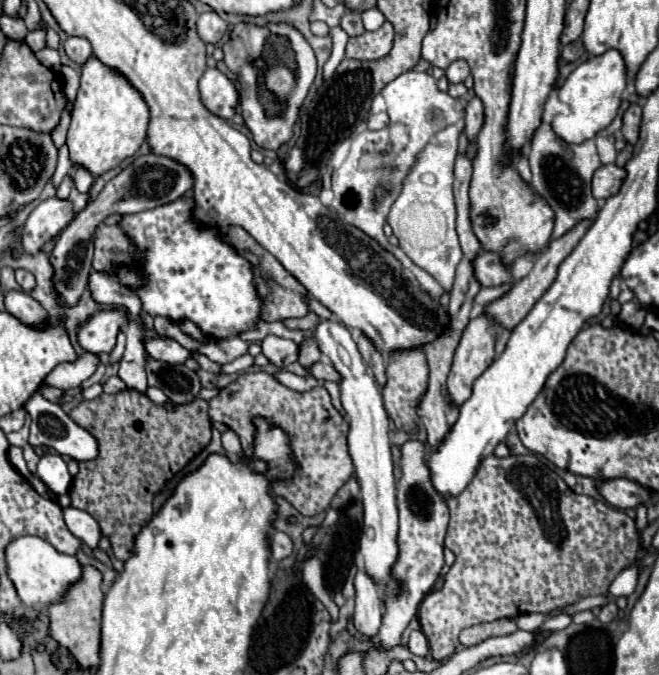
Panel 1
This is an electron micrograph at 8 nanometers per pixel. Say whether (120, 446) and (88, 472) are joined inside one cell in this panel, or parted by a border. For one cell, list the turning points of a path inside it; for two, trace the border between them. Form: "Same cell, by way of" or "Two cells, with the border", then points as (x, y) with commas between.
Same cell, by way of (106, 462)

